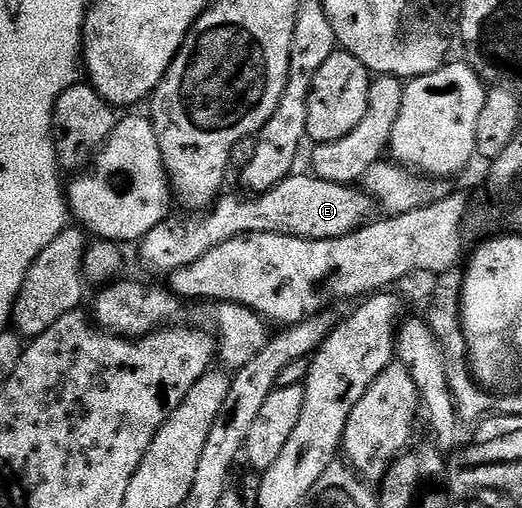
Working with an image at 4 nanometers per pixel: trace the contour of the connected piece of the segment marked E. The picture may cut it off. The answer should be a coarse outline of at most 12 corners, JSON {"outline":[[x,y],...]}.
{"outline":[[289,175],[168,219],[138,246],[169,275],[243,233],[337,239],[372,216],[362,188]]}

